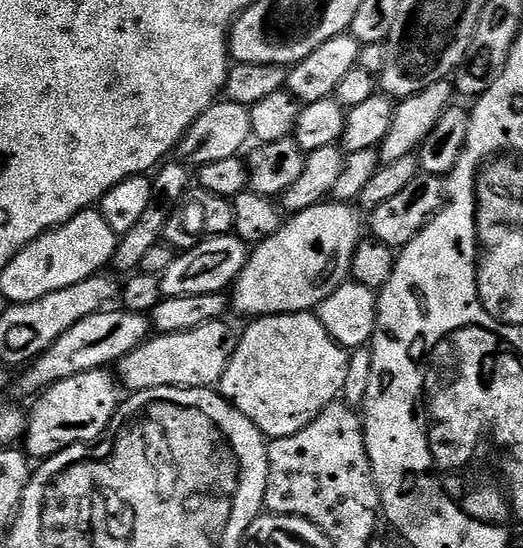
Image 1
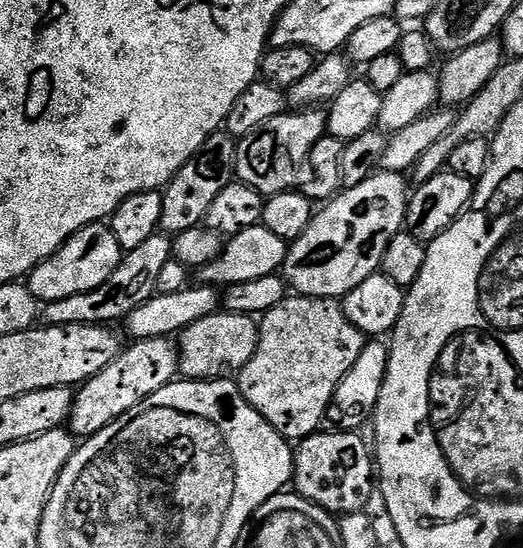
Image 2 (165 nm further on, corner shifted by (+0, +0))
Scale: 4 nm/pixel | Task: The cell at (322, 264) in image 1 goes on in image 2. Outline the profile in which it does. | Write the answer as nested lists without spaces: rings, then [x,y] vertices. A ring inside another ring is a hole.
[[[377,171],[358,186],[344,188],[327,201],[321,207],[324,209],[321,212],[319,209],[313,215],[304,233],[288,245],[282,275],[289,289],[301,296],[343,298],[347,292],[354,290],[354,286],[366,282],[366,278],[377,275],[384,263],[386,246],[390,246],[390,242],[398,233],[405,231],[404,219],[408,213],[409,188],[409,181],[401,173]]]

